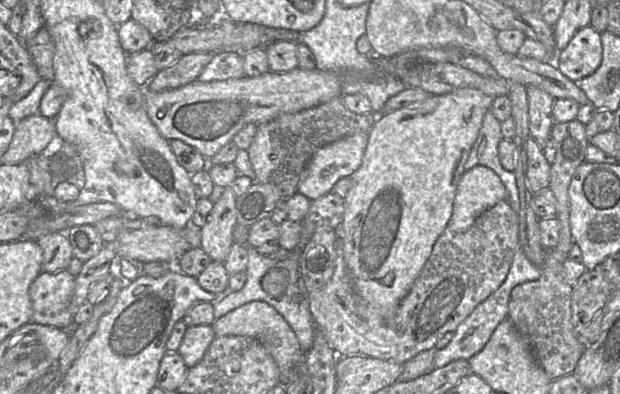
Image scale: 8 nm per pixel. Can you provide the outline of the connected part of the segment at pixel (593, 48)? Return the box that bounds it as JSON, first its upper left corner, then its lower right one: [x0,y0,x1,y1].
[555,25,602,81]

